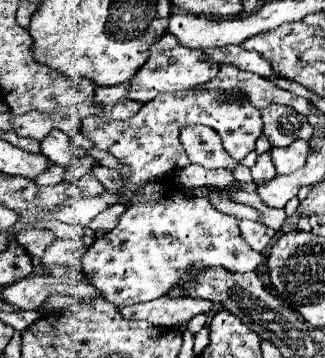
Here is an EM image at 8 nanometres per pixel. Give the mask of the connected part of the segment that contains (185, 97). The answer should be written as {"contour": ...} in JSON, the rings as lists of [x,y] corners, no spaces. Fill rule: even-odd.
{"contour":[[[224,91],[160,93],[152,101],[142,105],[142,109],[126,121],[102,123],[102,119],[98,119],[98,117],[86,117],[82,121],[82,135],[86,135],[94,143],[96,149],[108,151],[118,161],[126,163],[132,169],[132,177],[124,179],[122,193],[114,195],[114,193],[106,191],[102,195],[96,195],[96,197],[72,197],[72,199],[68,199],[66,207],[56,207],[56,211],[46,215],[44,221],[58,219],[58,221],[64,221],[70,225],[88,225],[108,205],[118,203],[118,201],[126,205],[128,211],[122,215],[120,223],[112,231],[108,231],[106,235],[96,237],[94,243],[86,249],[86,259],[84,259],[86,277],[90,279],[90,283],[96,289],[100,289],[104,293],[104,299],[110,301],[112,305],[124,307],[124,305],[136,305],[136,303],[158,299],[158,297],[166,295],[178,281],[190,279],[190,275],[198,275],[198,273],[186,273],[188,267],[196,267],[198,271],[202,271],[202,269],[212,267],[212,265],[222,265],[228,271],[254,271],[260,265],[262,255],[256,253],[252,247],[248,247],[248,243],[244,243],[244,239],[240,239],[240,233],[238,233],[240,229],[238,229],[236,217],[224,215],[215,209],[205,197],[192,199],[184,197],[183,193],[174,191],[174,188],[170,188],[170,184],[168,184],[172,181],[172,173],[176,173],[178,169],[188,165],[188,157],[186,157],[184,147],[178,139],[180,129],[186,125],[202,123],[202,125],[214,127],[214,131],[220,135],[228,155],[236,161],[242,161],[250,151],[254,151],[254,143],[260,137],[260,127],[262,127],[260,111],[256,107],[252,107],[248,101],[224,103],[224,101],[220,101],[222,95],[224,95]],[[158,182],[161,190],[167,188],[172,192],[158,196]]]}

